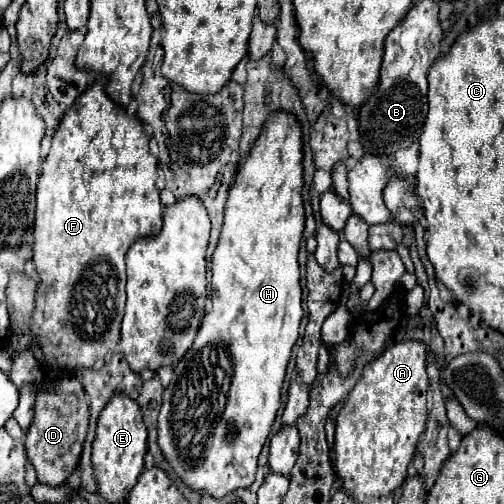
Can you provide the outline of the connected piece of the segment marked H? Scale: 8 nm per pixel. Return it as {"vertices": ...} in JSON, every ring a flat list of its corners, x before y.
{"vertices":[[274,112,262,130,228,190,224,226,212,256,210,302,192,348,174,368,174,378,164,390,164,402,158,414,158,446,166,462,190,490,212,494,212,498,224,498,254,482,258,456,280,408,286,366,292,346,298,340,302,320,298,268,298,248,304,230,304,206,300,196,302,130,300,124,284,112]]}

